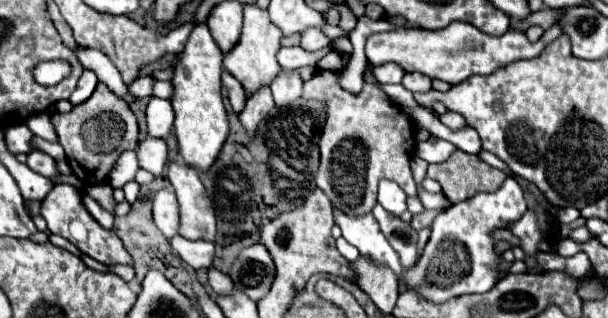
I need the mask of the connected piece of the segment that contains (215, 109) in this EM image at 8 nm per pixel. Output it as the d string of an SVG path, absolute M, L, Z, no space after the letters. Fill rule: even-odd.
M195 23L185 51L177 55L173 65L173 95L171 105L175 111L175 135L179 141L179 153L187 165L197 169L209 169L215 161L215 155L223 147L223 141L229 133L229 119L221 99L221 67L223 53L215 45L205 23Z

